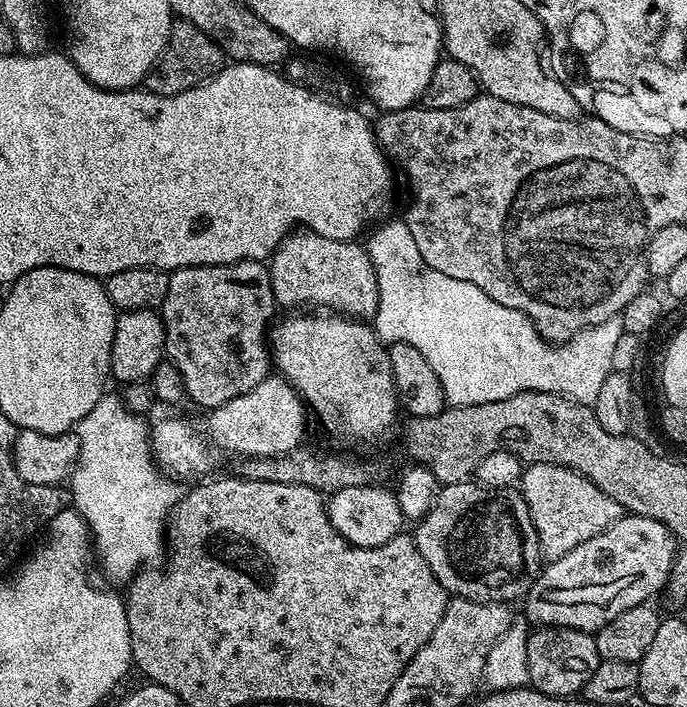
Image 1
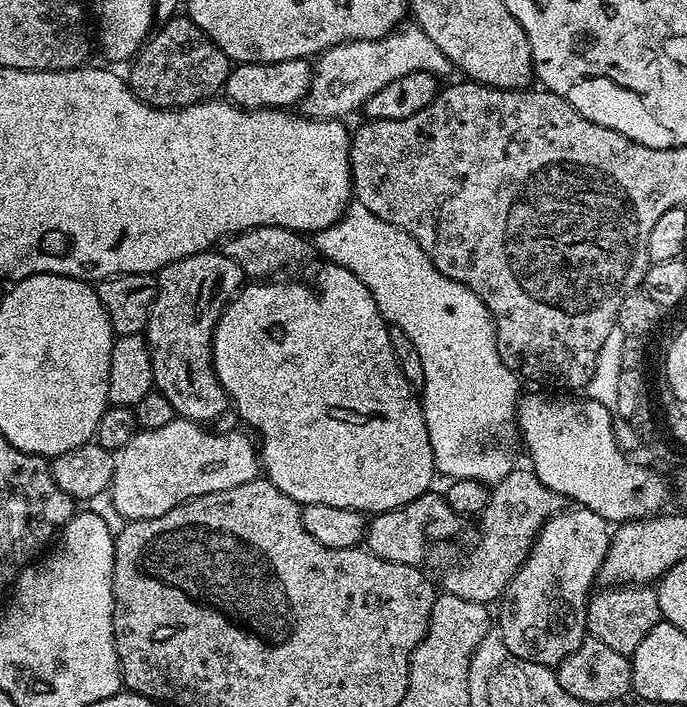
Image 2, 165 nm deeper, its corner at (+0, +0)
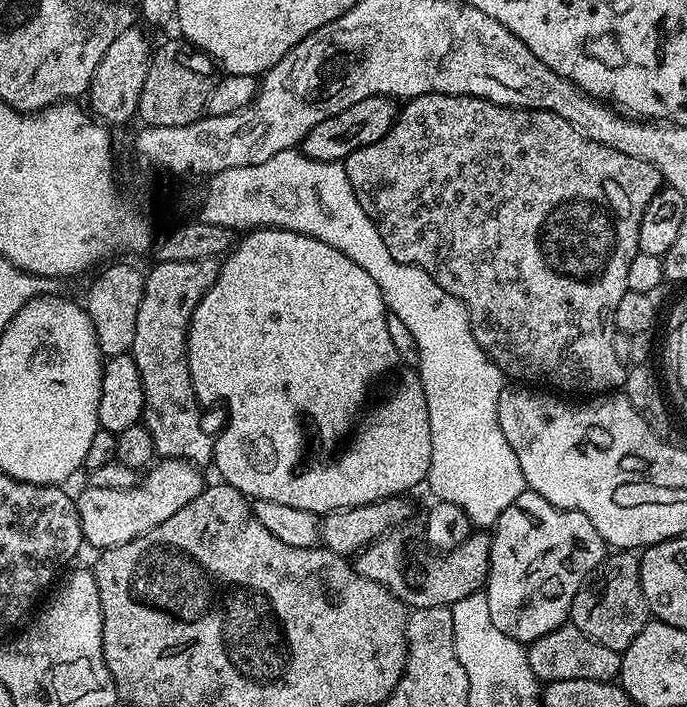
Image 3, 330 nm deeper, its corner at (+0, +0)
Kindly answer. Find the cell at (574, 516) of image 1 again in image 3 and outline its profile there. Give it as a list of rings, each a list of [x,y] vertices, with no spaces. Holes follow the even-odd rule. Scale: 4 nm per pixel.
[[[408,526],[391,528],[359,552],[354,566],[366,578],[386,586],[390,594],[394,594],[412,608],[456,606],[459,600],[474,595],[476,591],[479,593],[485,587],[491,558],[491,539],[483,531],[473,531],[466,542],[443,554],[423,551],[416,552]]]

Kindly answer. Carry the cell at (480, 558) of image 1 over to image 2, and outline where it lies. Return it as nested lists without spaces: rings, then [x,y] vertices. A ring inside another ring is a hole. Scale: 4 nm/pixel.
[[[429,490],[414,498],[414,502],[406,502],[406,506],[375,513],[366,524],[366,547],[378,558],[419,565],[428,552],[428,540],[448,540],[459,534],[460,524],[461,516],[450,510],[447,499],[436,490]]]

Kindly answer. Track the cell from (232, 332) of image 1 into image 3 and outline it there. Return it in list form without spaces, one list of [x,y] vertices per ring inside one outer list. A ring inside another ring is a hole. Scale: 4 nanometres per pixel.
[[[213,258],[210,260],[191,260],[190,262],[166,262],[161,264],[159,262],[153,263],[152,269],[147,269],[144,277],[144,293],[142,294],[142,306],[138,306],[138,323],[134,325],[134,346],[131,350],[131,355],[134,362],[138,366],[138,374],[142,374],[142,390],[144,391],[144,414],[142,423],[150,430],[150,438],[154,438],[154,450],[157,457],[160,458],[179,458],[187,460],[188,463],[197,466],[206,466],[212,464],[212,446],[214,443],[213,437],[208,437],[206,429],[200,425],[200,412],[202,406],[197,402],[196,395],[194,394],[194,386],[190,382],[190,370],[188,369],[188,357],[186,355],[186,341],[188,339],[188,327],[192,321],[194,310],[198,306],[198,302],[206,294],[206,290],[210,290],[212,283],[218,278],[220,273],[221,261]]]

